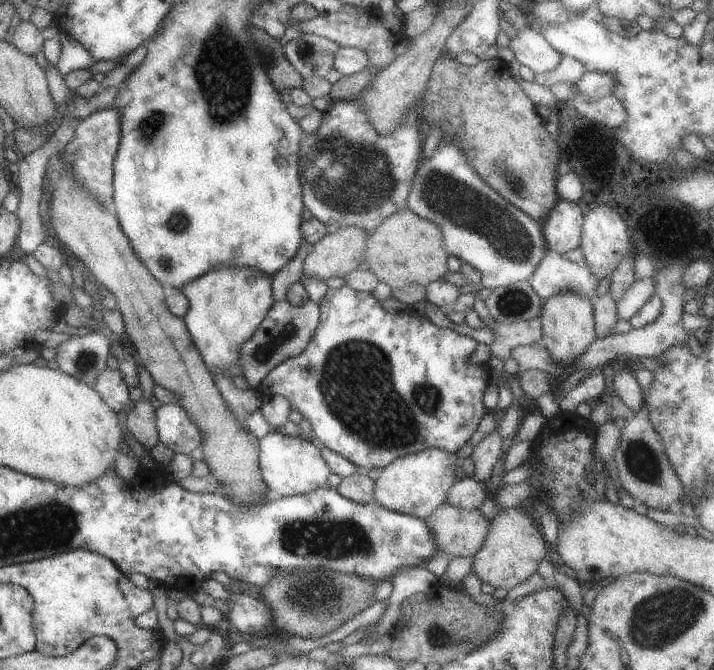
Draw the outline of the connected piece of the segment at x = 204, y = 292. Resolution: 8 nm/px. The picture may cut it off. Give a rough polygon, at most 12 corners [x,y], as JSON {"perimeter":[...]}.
{"perimeter":[[220,268],[182,288],[184,326],[212,378],[273,306],[272,280]]}

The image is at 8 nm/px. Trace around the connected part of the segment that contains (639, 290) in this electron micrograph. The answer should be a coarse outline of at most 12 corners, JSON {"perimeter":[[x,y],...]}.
{"perimeter":[[634,278],[615,302],[628,321],[655,295],[653,278]]}

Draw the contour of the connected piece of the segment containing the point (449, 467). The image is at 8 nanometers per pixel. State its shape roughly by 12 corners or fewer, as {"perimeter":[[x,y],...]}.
{"perimeter":[[436,448],[379,470],[373,502],[428,520],[461,460]]}

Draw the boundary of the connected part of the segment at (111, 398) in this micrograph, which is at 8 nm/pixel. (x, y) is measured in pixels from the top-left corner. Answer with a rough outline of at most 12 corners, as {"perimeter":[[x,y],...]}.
{"perimeter":[[104,370],[90,388],[116,413],[130,405],[119,370]]}

